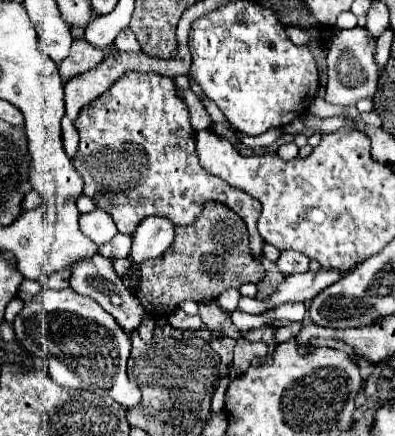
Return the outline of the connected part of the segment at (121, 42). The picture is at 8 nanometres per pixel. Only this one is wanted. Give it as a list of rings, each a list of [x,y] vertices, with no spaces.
[[[129,28],[123,30],[123,32],[115,38],[115,46],[117,46],[119,52],[139,52],[139,50],[141,50],[137,38],[133,36],[133,32],[131,32]]]

